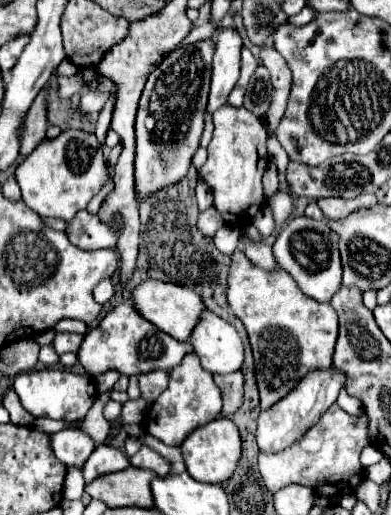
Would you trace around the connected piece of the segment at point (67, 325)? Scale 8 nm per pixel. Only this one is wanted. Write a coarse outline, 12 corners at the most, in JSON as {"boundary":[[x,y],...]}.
{"boundary":[[59,320],[55,332],[85,334],[87,326],[79,320]]}

